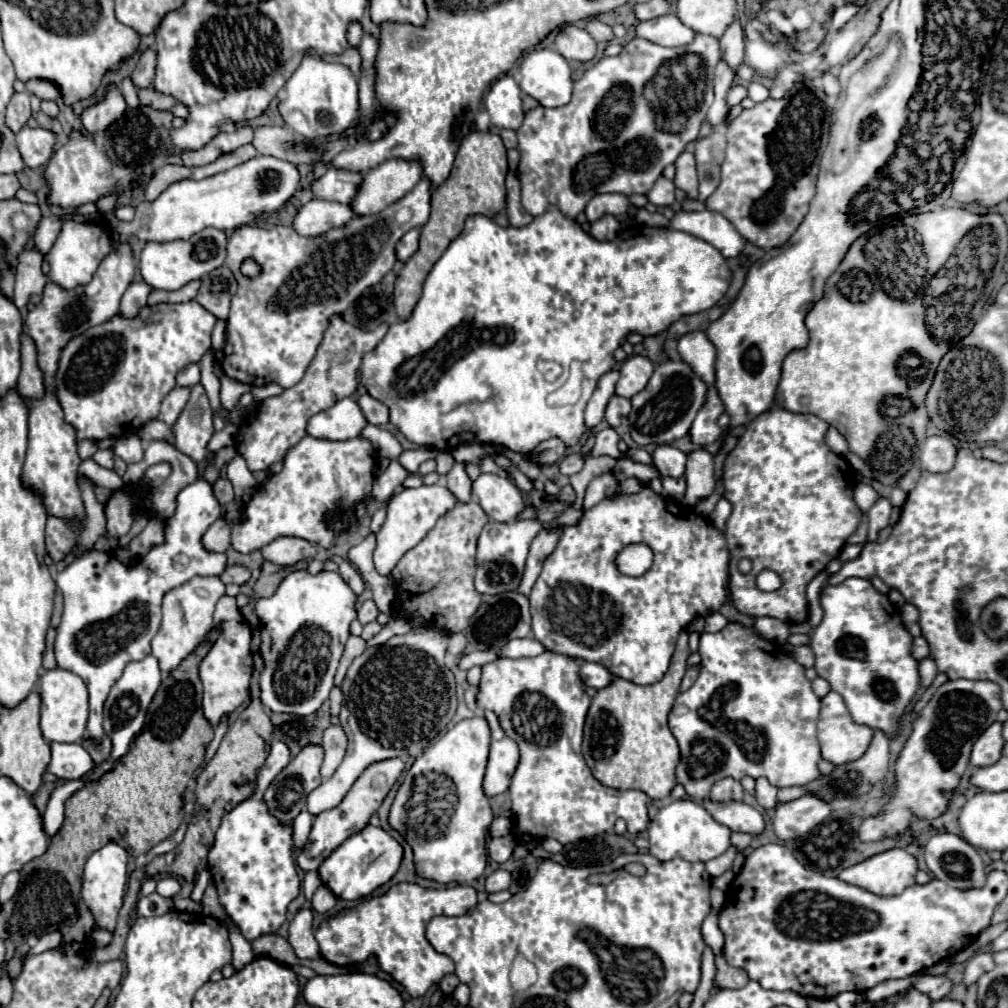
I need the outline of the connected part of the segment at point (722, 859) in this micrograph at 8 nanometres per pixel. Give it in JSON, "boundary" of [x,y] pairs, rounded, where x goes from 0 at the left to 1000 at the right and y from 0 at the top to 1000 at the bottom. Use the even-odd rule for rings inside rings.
{"boundary":[[[724,840],[720,846],[703,853],[702,856],[700,856],[700,864],[702,864],[706,870],[712,870],[712,868],[716,868],[716,866],[724,862],[724,858],[726,858],[726,854],[728,854],[728,848],[730,848],[730,846],[732,846],[732,844],[730,844],[730,840]]]}

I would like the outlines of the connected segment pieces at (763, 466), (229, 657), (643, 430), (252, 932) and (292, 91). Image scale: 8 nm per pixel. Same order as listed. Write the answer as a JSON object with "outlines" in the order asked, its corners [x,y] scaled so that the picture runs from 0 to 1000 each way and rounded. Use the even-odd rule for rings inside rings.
{"outlines":[[[[768,402],[764,408],[756,410],[756,412],[750,414],[748,418],[744,418],[744,422],[742,422],[740,428],[738,428],[738,432],[734,434],[734,438],[730,439],[730,443],[722,449],[722,453],[720,453],[720,457],[718,457],[718,471],[716,471],[718,483],[720,483],[718,495],[722,495],[724,501],[726,501],[726,509],[724,509],[724,513],[722,513],[722,517],[720,517],[720,523],[718,523],[718,531],[720,531],[720,537],[722,537],[722,545],[724,545],[724,549],[726,549],[726,555],[724,555],[724,588],[726,588],[726,598],[728,598],[728,602],[730,602],[734,608],[738,608],[738,610],[744,610],[744,612],[758,612],[758,610],[762,610],[762,612],[770,612],[770,614],[774,614],[774,616],[778,616],[778,618],[794,618],[794,616],[800,616],[800,612],[802,612],[800,580],[802,580],[813,566],[817,566],[817,563],[819,563],[825,555],[831,553],[831,549],[833,549],[833,545],[837,543],[839,535],[841,535],[841,533],[851,525],[851,521],[853,521],[855,507],[851,505],[851,501],[847,499],[847,493],[845,493],[845,485],[847,485],[847,481],[849,481],[847,465],[843,463],[843,459],[841,459],[837,453],[833,453],[833,451],[829,451],[827,447],[821,445],[821,441],[819,441],[819,438],[817,438],[819,426],[821,426],[821,420],[815,418],[815,416],[812,416],[810,412],[786,410],[786,408],[780,408],[780,406]],[[736,553],[740,553],[740,555],[746,557],[746,566],[744,566],[742,570],[738,570],[738,568],[732,566],[732,557],[734,557]],[[758,564],[764,564],[764,566],[772,568],[772,572],[776,574],[776,582],[774,582],[772,586],[760,588],[760,586],[754,586],[754,584],[750,582],[750,572],[752,572],[752,568],[758,566]]],[[[228,590],[218,592],[212,608],[212,624],[216,624],[218,630],[196,662],[196,670],[202,680],[200,703],[204,713],[210,717],[210,721],[218,717],[218,711],[222,707],[230,707],[246,691],[248,668],[250,668],[250,650],[248,650],[250,628],[248,628],[246,616],[242,614],[242,610],[234,600],[234,592],[228,592]]],[[[659,358],[649,366],[643,382],[627,394],[627,408],[623,412],[625,418],[625,434],[635,443],[661,441],[669,436],[683,432],[685,422],[698,402],[700,382],[688,372],[683,360],[679,358]]],[[[270,737],[270,761],[256,763],[254,785],[220,811],[212,838],[206,844],[206,860],[218,898],[246,934],[264,926],[274,926],[284,912],[286,896],[298,886],[298,872],[290,852],[290,818],[278,816],[262,797],[262,785],[286,757],[286,741],[282,737]]],[[[304,55],[284,80],[282,90],[284,98],[278,100],[276,110],[282,122],[302,138],[319,138],[337,132],[355,116],[355,82],[339,63],[325,63],[317,57]]]]}

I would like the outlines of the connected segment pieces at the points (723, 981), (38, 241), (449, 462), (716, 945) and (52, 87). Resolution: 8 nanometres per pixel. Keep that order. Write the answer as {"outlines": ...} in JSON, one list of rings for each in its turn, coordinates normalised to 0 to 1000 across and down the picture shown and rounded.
{"outlines":[[[[716,945],[710,947],[710,959],[712,959],[712,965],[710,965],[708,977],[712,981],[718,981],[718,979],[738,979],[744,973],[742,965],[734,963],[734,961],[730,961],[726,957],[722,957]]],[[[52,213],[52,215],[42,215],[36,229],[34,229],[34,243],[36,247],[46,253],[50,249],[50,245],[54,243],[58,231],[60,231],[60,225],[62,225],[62,219],[58,213]]],[[[435,449],[433,459],[435,459],[435,471],[442,471],[450,461],[450,453],[446,449]]],[[[706,902],[704,908],[700,910],[698,918],[696,918],[696,928],[698,928],[698,934],[702,939],[706,939],[708,945],[716,943],[716,938],[718,938],[718,928],[712,920],[712,904]]],[[[32,78],[26,82],[26,90],[38,94],[40,98],[58,98],[58,102],[62,102],[62,94],[60,88],[56,86],[56,82],[48,82],[46,78]]]]}

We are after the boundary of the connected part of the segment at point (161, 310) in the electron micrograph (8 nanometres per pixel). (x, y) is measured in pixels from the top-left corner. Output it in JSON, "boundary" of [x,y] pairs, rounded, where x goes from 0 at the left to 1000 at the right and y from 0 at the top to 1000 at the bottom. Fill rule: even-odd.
{"boundary":[[[190,297],[187,301],[143,303],[131,316],[123,316],[117,311],[107,316],[107,320],[99,320],[71,334],[67,338],[67,344],[60,348],[60,364],[56,368],[54,384],[63,408],[63,418],[73,424],[75,436],[117,436],[119,432],[137,428],[143,420],[155,416],[161,396],[167,392],[167,388],[171,388],[171,384],[175,384],[175,370],[188,360],[196,360],[200,352],[208,346],[212,320],[214,314]]]}

